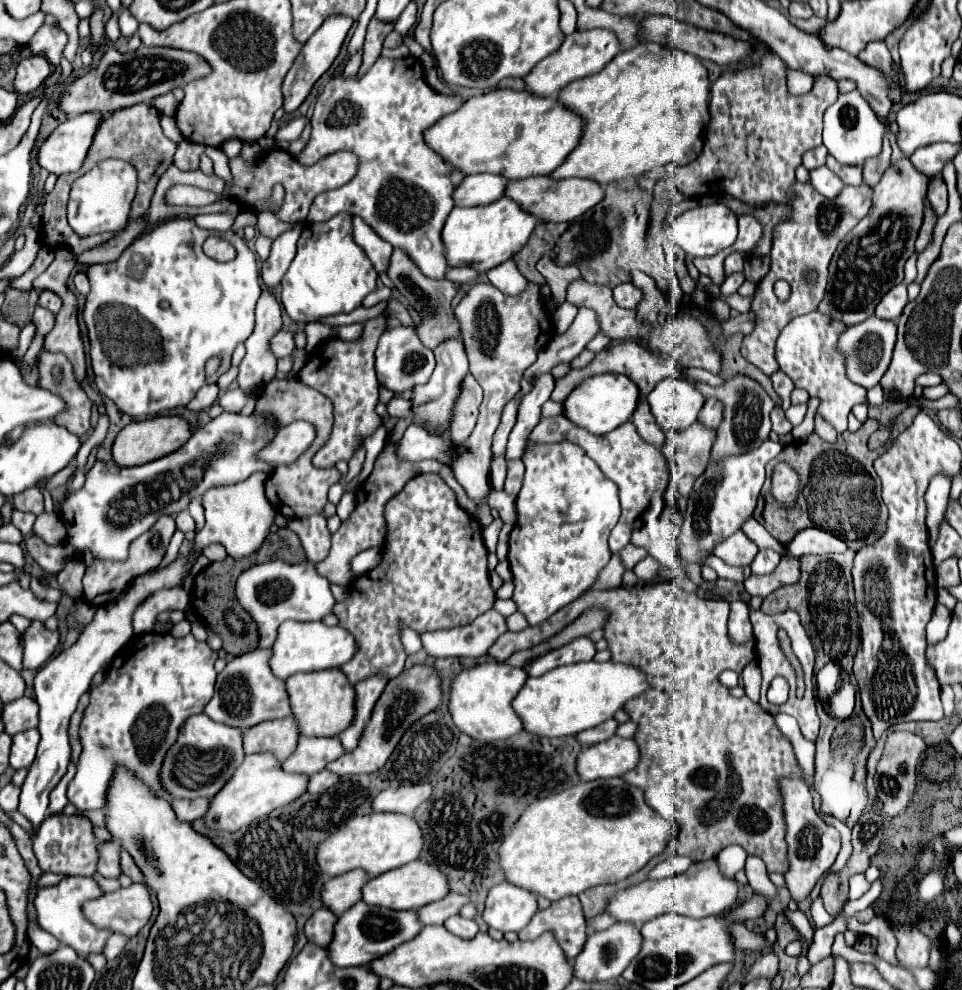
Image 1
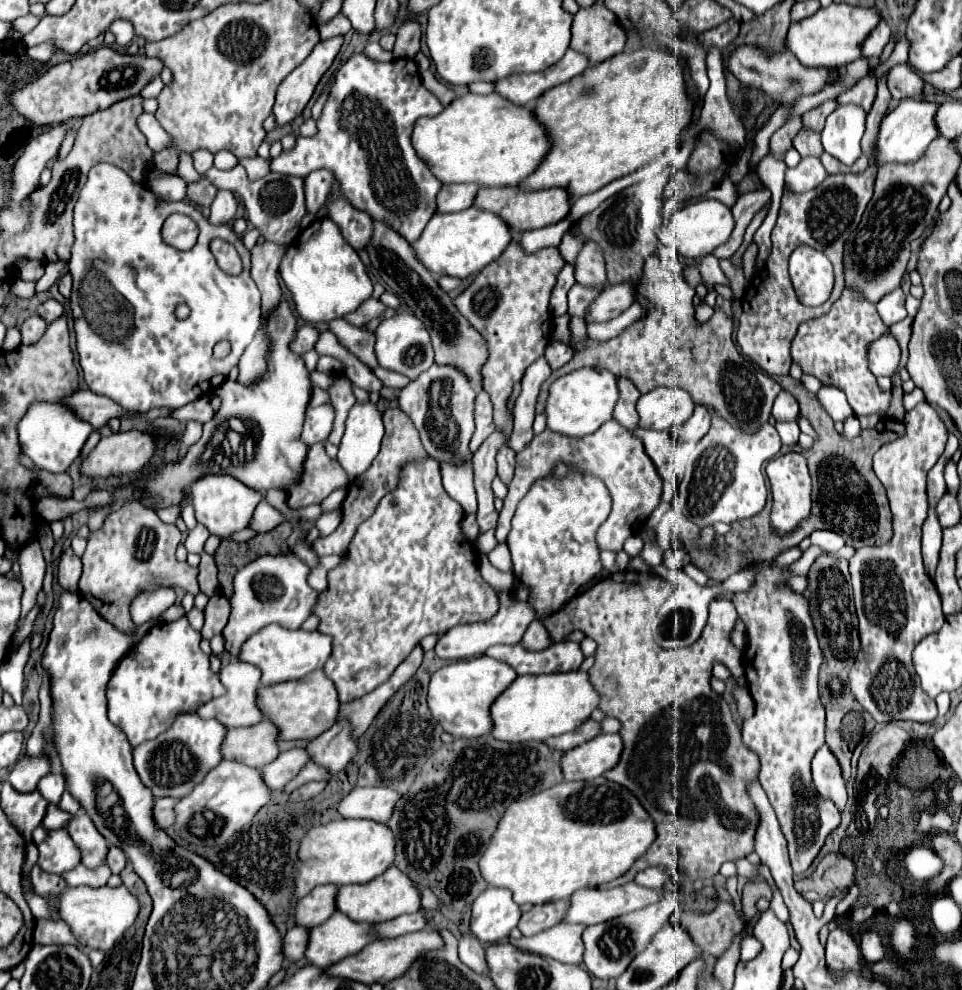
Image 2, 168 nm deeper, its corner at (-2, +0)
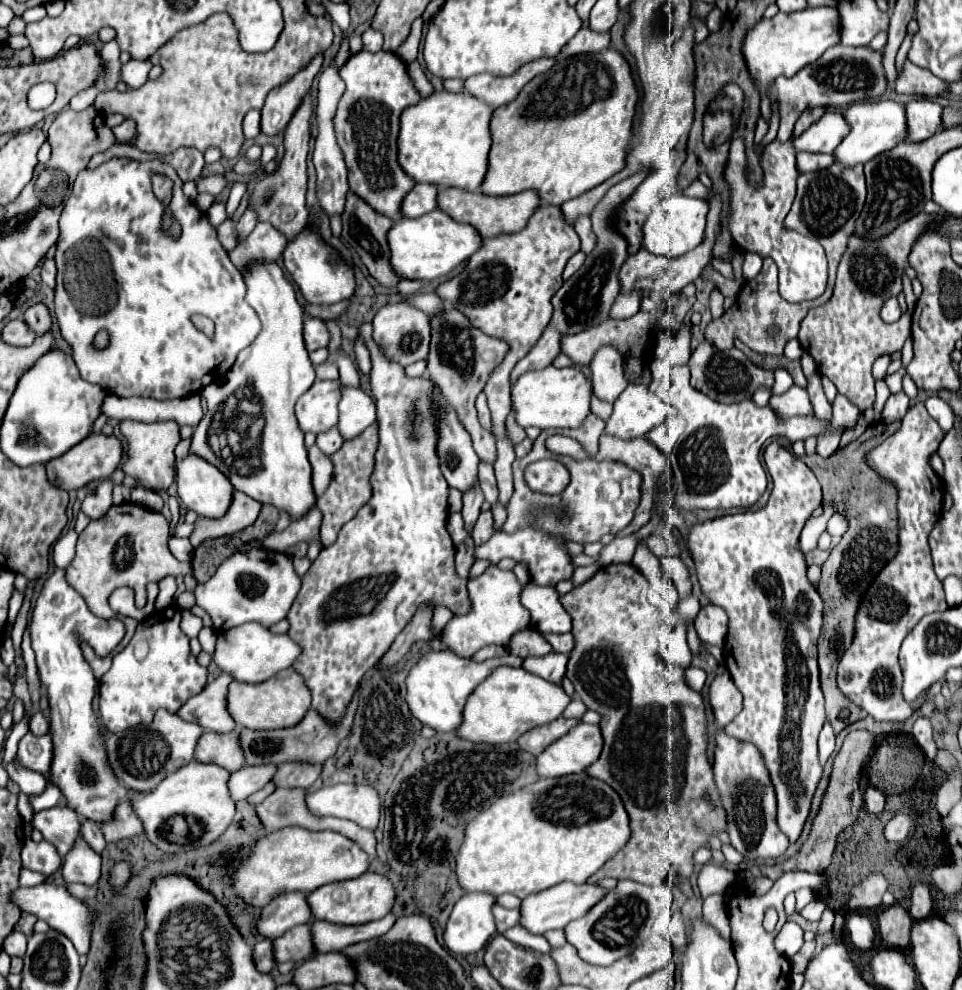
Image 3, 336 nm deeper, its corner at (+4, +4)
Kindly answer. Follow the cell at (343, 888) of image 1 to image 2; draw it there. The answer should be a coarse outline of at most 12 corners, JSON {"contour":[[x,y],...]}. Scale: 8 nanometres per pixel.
{"contour":[[339,886],[313,888],[295,906],[301,926],[319,926],[335,912]]}

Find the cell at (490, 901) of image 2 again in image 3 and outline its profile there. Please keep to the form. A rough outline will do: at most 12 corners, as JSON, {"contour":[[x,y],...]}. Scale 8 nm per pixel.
{"contour":[[463,894],[443,930],[469,956],[497,932],[491,894]]}

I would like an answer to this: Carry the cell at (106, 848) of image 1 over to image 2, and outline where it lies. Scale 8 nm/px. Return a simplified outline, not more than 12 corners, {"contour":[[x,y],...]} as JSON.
{"contour":[[85,812],[67,826],[83,864],[105,864],[109,842]]}

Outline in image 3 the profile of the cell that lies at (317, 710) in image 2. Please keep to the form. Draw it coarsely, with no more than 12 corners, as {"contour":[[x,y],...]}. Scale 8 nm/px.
{"contour":[[293,668],[233,682],[227,708],[251,730],[295,726],[311,692]]}

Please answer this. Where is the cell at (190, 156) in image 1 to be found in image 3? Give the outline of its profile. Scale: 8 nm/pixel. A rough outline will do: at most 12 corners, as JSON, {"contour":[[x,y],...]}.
{"contour":[[179,148],[159,158],[181,180],[197,180],[205,166],[197,148]]}

